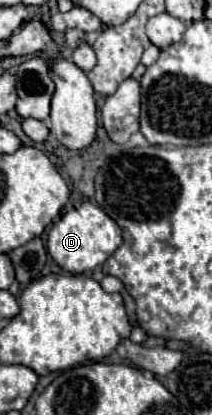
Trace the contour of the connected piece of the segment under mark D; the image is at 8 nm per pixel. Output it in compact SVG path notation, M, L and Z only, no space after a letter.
M84 202L80 208L68 210L62 214L58 222L48 232L48 252L54 258L54 262L64 268L70 274L84 274L94 270L96 266L104 264L104 260L120 246L122 242L122 230L92 202Z

